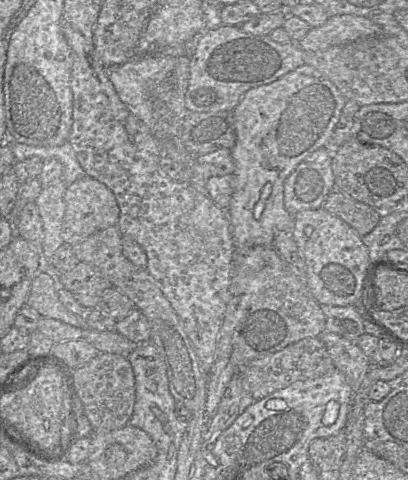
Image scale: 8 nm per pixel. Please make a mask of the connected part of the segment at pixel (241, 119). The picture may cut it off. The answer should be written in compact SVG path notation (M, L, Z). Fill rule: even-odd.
M303 64L277 80L247 90L233 110L236 142L230 149L234 161L234 188L226 208L237 264L258 270L268 260L276 233L292 233L294 215L284 206L284 181L296 166L318 148L329 146L333 130L347 99L319 70Z

